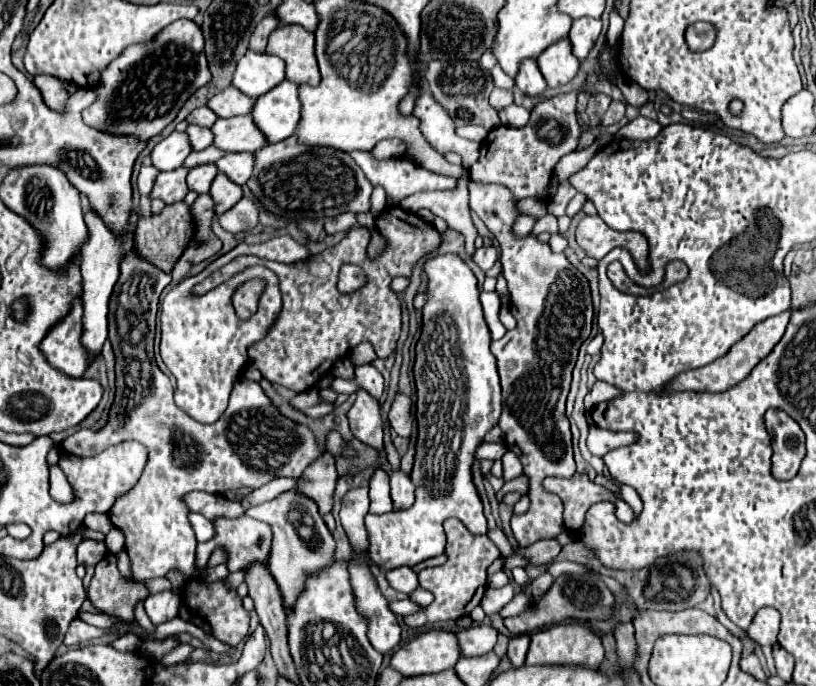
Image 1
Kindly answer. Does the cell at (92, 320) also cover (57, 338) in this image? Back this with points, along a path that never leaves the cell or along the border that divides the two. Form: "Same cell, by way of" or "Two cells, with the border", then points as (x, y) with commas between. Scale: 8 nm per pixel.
Two cells, with the border (80, 297), (84, 308), (82, 319), (84, 332), (81, 342), (95, 357)

